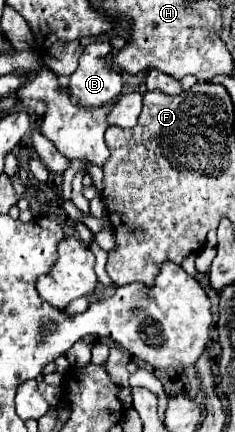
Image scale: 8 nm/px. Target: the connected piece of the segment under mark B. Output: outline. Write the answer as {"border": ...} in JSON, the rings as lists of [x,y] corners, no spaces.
{"border":[[[109,42],[89,44],[77,70],[69,76],[69,94],[77,100],[79,108],[101,108],[121,96],[121,74],[109,64]]]}

